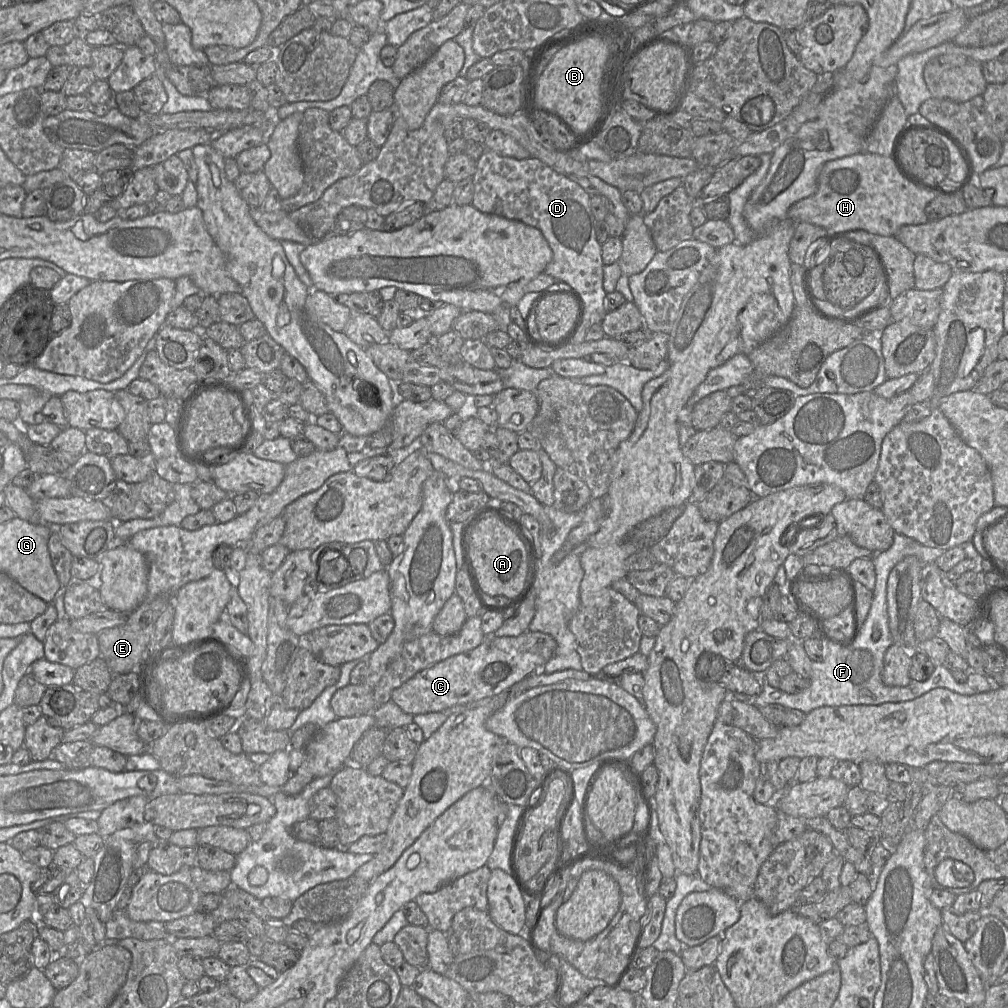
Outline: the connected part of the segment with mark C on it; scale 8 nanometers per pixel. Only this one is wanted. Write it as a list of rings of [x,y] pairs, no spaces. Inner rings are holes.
[[[527,630],[519,636],[486,636],[476,648],[437,662],[414,675],[392,692],[391,701],[405,713],[419,715],[492,697],[543,668],[556,649],[556,640],[543,632]]]

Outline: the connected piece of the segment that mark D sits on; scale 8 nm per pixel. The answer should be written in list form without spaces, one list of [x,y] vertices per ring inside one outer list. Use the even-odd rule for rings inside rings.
[[[486,150],[477,160],[477,170],[472,178],[474,182],[472,205],[483,213],[519,220],[538,228],[553,252],[552,261],[544,273],[563,281],[565,286],[577,292],[585,303],[585,314],[590,316],[592,324],[601,323],[607,313],[604,308],[604,298],[607,293],[603,288],[602,245],[596,237],[596,219],[591,211],[589,193],[578,183],[554,171],[537,158],[516,159],[499,155],[491,150]]]

